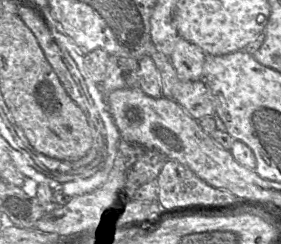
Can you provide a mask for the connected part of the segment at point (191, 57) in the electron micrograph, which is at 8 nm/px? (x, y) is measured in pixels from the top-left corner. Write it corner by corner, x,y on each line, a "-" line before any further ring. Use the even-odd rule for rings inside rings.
179,37
169,60
180,80
197,81
202,79
206,56
198,46

